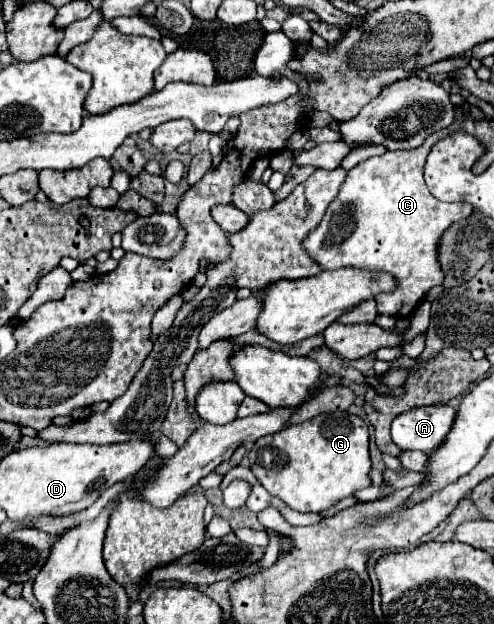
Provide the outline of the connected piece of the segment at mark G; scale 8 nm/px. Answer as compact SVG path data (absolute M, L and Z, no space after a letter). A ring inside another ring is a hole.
M349 412L319 414L277 434L267 434L249 450L249 462L267 492L299 512L321 512L355 490L371 486L369 430L359 416Z

